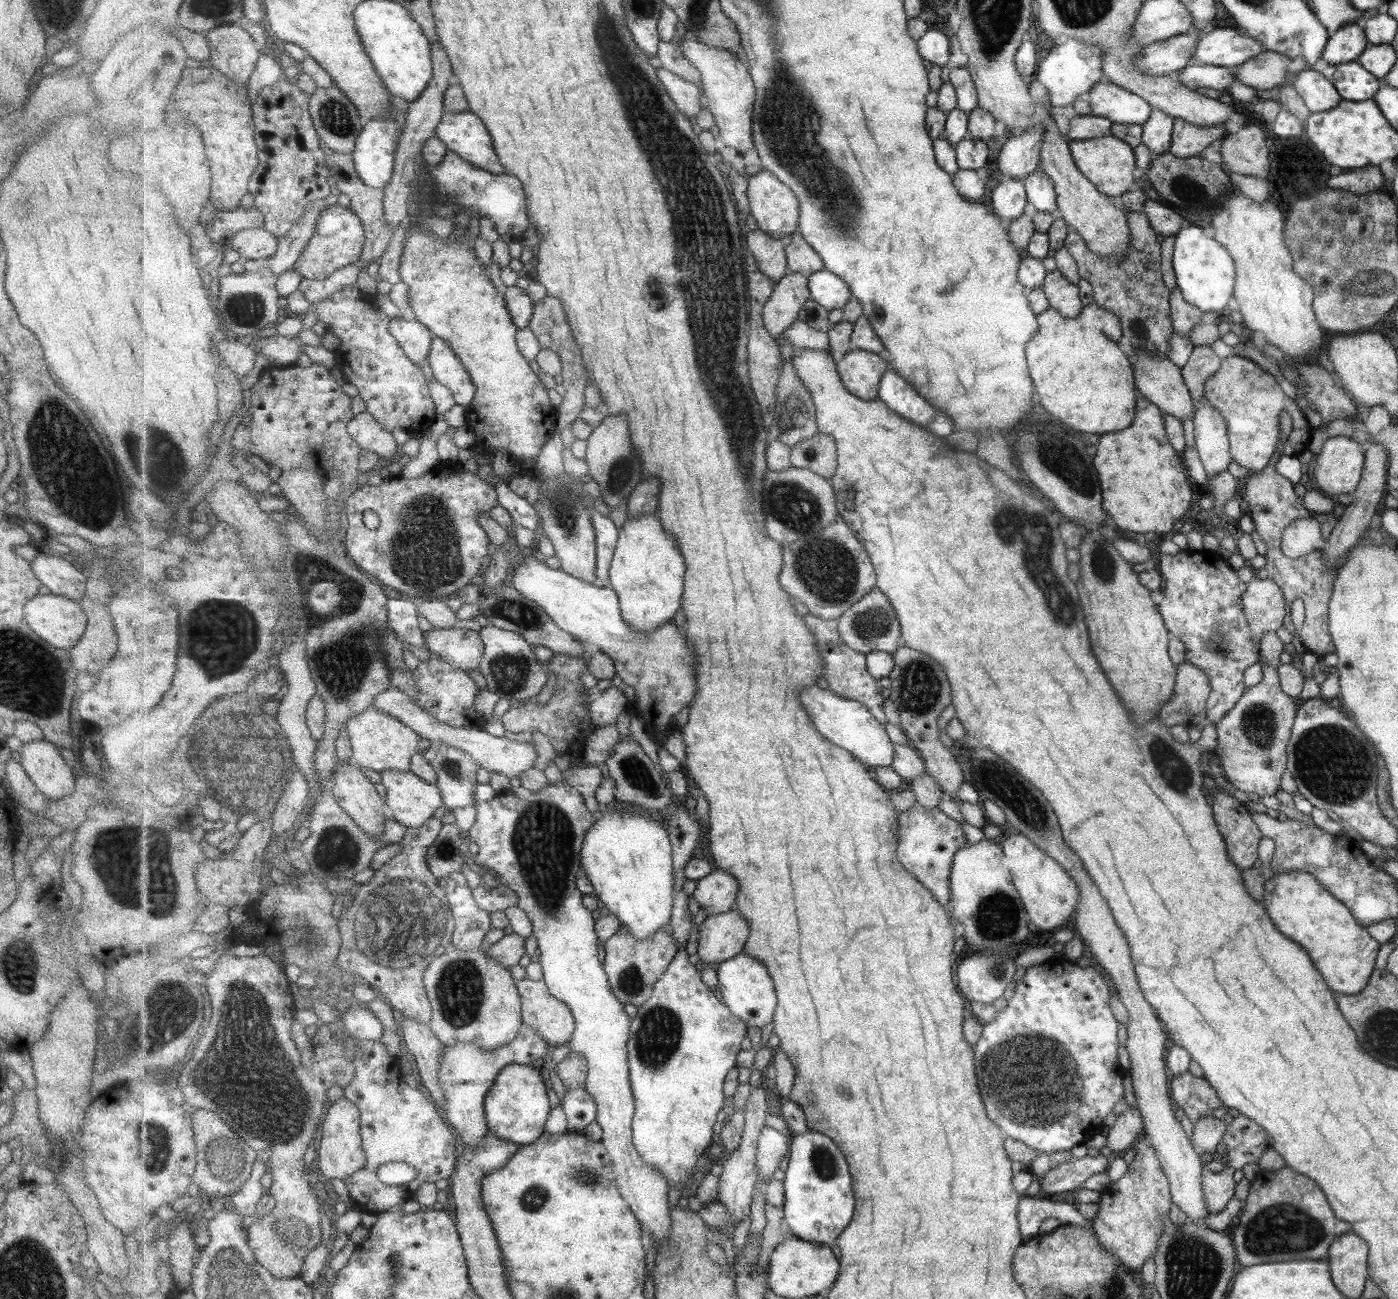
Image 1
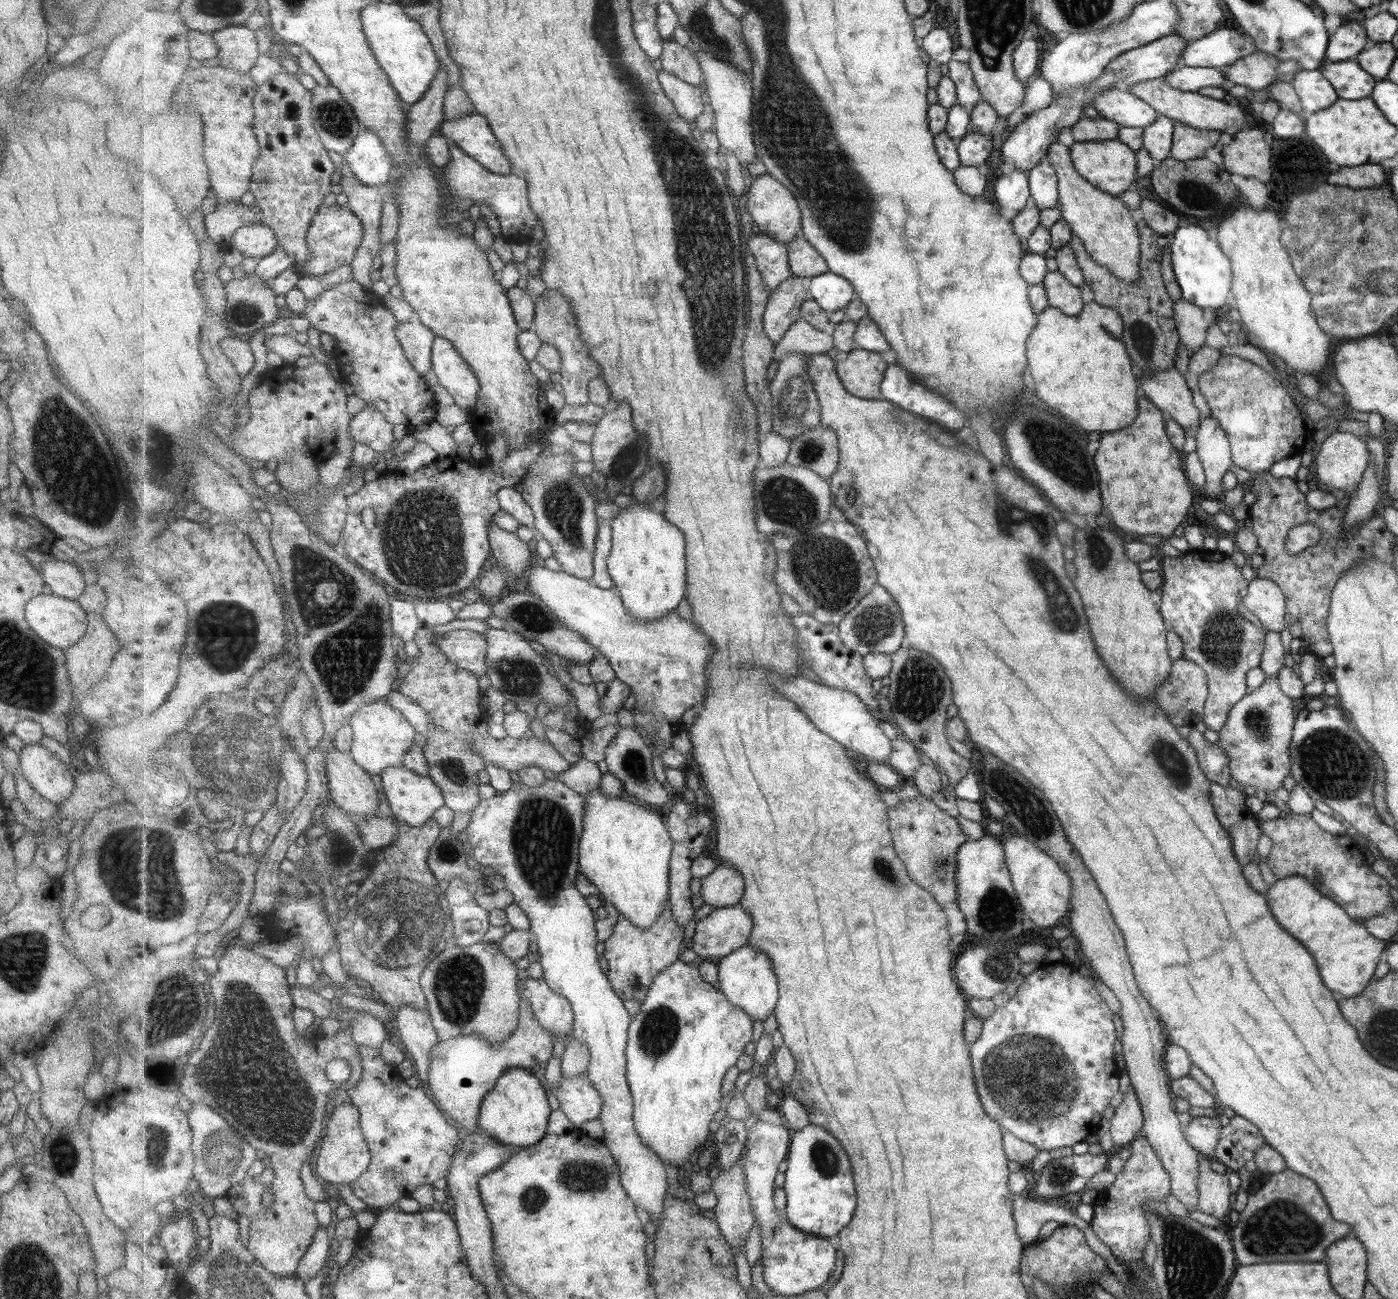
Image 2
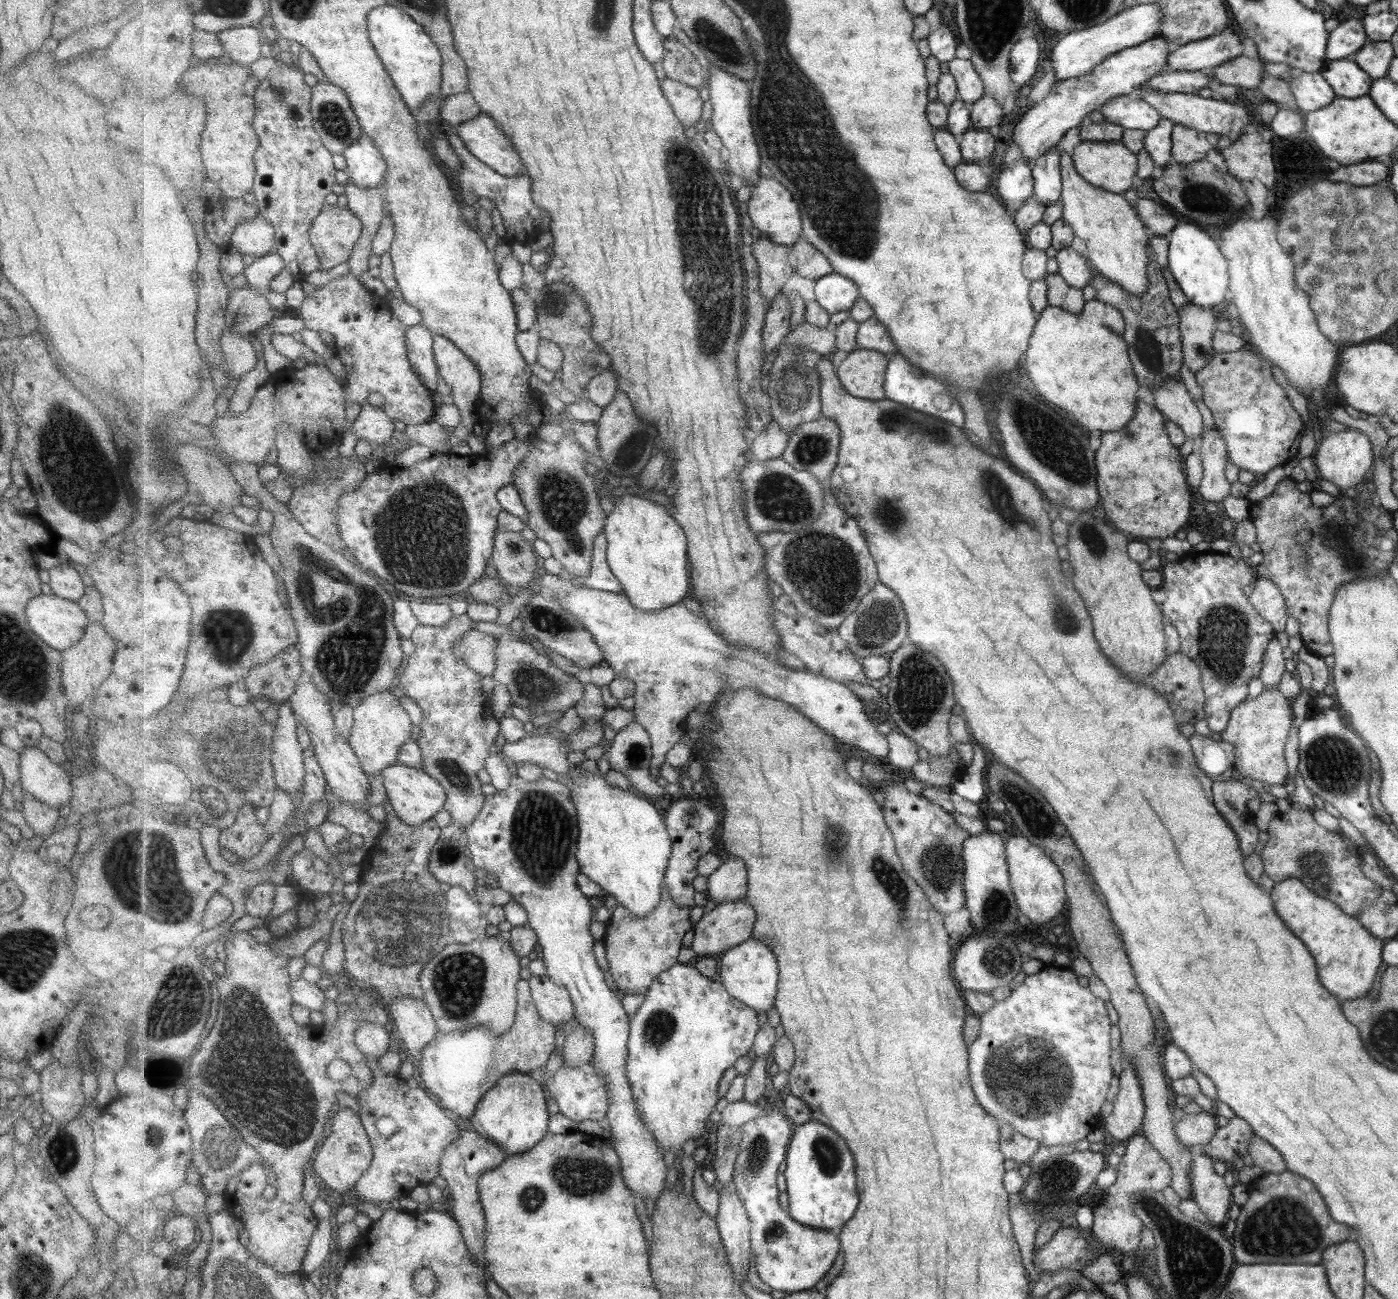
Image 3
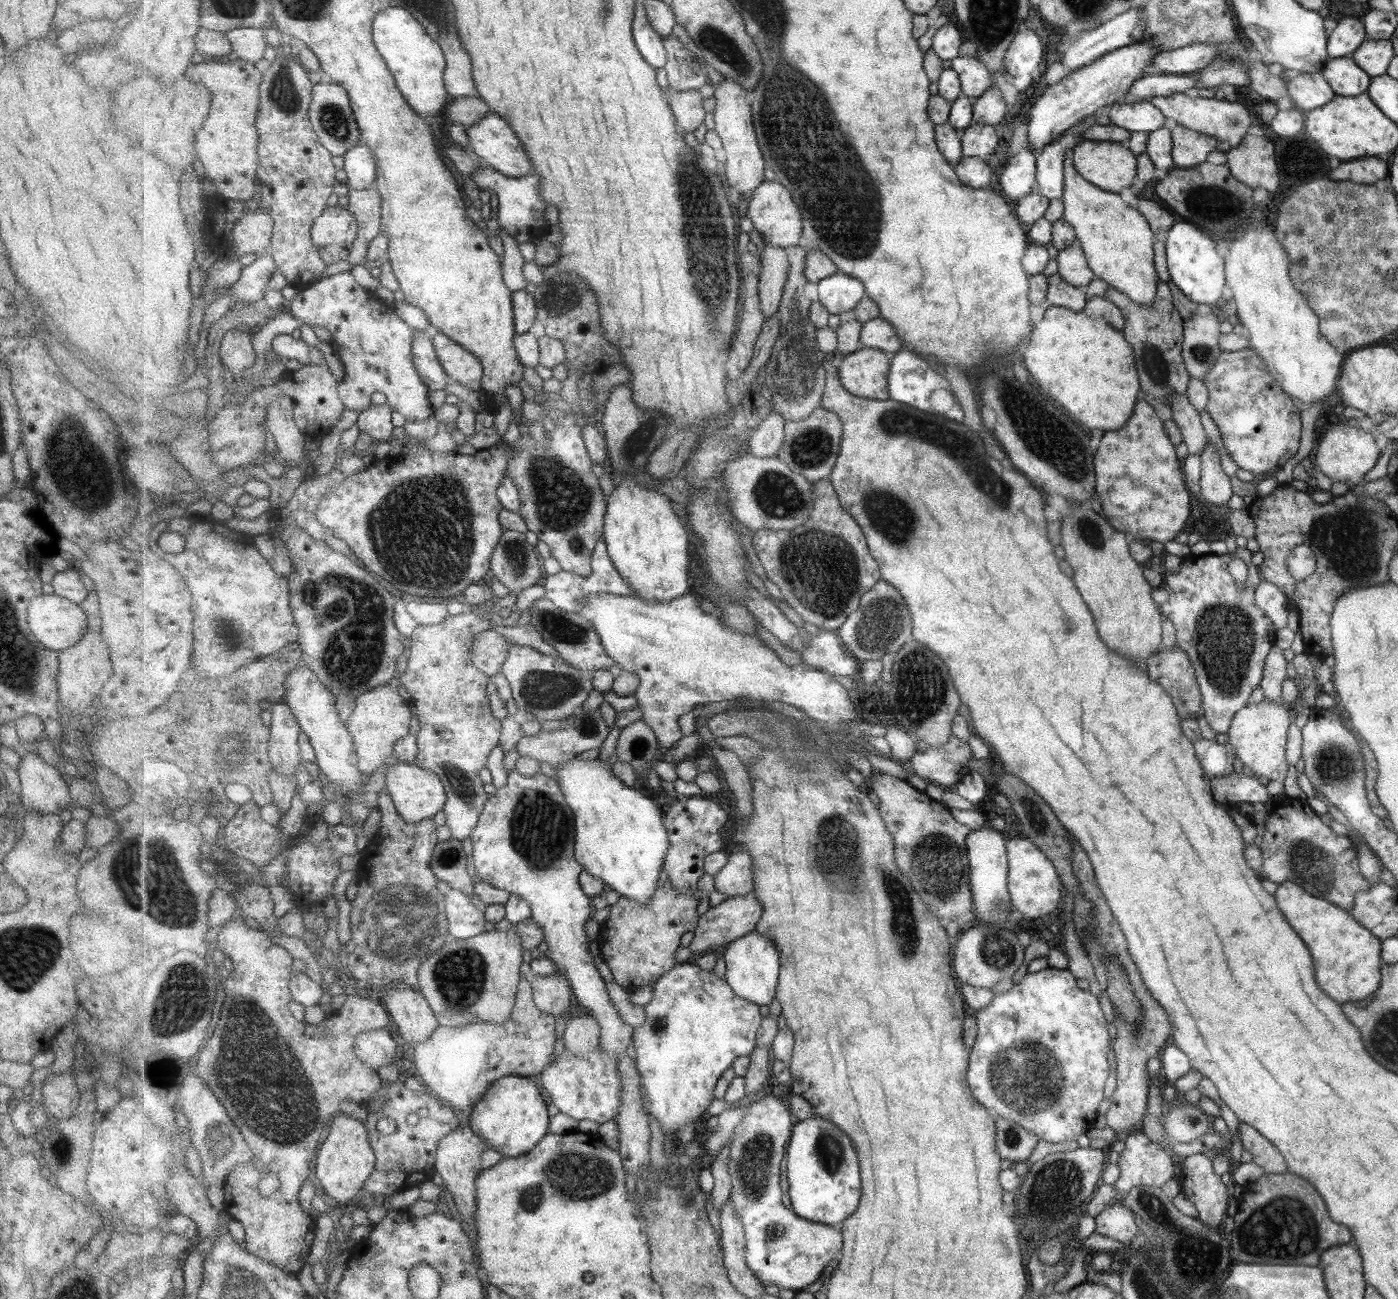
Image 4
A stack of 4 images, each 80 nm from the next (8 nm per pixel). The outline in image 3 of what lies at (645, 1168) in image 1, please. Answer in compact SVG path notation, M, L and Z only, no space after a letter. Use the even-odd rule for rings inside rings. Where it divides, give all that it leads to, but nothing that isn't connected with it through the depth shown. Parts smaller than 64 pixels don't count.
M515 774L507 790L497 791L488 797L482 811L465 832L469 840L467 848L471 865L481 874L495 873L500 888L509 892L512 898L528 912L529 924L539 936L538 944L542 947L548 975L555 984L560 984L569 991L575 1004L574 1018L579 1025L592 1032L595 1041L594 1067L602 1073L602 1078L606 1080L606 1087L610 1089L610 1107L605 1123L610 1128L612 1146L622 1161L623 1178L632 1192L639 1194L642 1199L647 1198L656 1202L662 1192L669 1187L665 1182L667 1166L663 1160L664 1153L659 1153L654 1134L647 1129L642 1113L638 1112L637 1097L634 1096L633 1085L630 1083L629 1016L621 1004L621 998L605 982L605 974L603 969L599 968L599 962L593 952L595 950L595 938L591 934L591 924L595 924L593 905L590 902L591 898L581 892L578 884L579 874L582 873L582 866L578 862L580 824L572 788L563 778L550 780L541 777L537 782L531 782Z

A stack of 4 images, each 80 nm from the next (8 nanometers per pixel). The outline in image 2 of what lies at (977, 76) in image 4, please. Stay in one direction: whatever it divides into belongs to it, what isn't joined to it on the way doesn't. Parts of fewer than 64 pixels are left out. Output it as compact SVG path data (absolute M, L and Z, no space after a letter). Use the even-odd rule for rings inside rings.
M953 60L947 66L947 76L954 84L956 104L971 112L980 101L981 95L975 86L970 68L965 63Z

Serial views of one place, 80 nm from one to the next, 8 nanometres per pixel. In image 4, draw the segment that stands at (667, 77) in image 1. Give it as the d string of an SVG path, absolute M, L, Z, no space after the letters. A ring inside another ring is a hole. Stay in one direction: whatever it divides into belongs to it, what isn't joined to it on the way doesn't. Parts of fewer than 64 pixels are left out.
M669 84L665 93L682 131L695 132L705 122L707 112L703 108L703 96L697 89L676 89Z

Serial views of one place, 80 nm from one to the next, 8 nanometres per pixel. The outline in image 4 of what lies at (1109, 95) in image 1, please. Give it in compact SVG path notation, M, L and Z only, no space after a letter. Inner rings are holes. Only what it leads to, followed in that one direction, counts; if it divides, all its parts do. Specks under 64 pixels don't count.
M1149 100L1113 103L1103 110L1111 125L1135 132L1156 131L1163 127L1165 117L1162 111L1155 108Z

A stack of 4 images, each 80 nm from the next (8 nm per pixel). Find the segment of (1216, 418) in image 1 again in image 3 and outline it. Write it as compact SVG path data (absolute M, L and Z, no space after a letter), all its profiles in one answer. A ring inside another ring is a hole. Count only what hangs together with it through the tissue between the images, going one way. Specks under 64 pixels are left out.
M1214 426L1211 430L1206 429L1195 446L1202 468L1202 479L1196 489L1206 502L1218 503L1229 494L1229 481L1225 475L1229 454L1222 434Z

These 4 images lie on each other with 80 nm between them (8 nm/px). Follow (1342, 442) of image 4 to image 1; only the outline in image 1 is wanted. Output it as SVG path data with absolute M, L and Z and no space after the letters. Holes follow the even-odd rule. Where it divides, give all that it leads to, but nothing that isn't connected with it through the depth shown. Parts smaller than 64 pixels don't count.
M1333 437L1326 440L1321 451L1313 457L1312 475L1317 488L1325 497L1336 498L1338 494L1352 493L1358 486L1363 464L1363 454L1349 438Z

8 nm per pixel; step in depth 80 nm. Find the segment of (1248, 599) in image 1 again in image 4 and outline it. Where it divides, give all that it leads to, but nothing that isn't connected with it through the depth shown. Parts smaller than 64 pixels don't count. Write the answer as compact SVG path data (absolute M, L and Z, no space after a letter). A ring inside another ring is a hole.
M1259 581L1259 586L1254 590L1254 603L1262 609L1263 614L1275 628L1285 628L1287 612L1291 606L1285 595L1274 584Z

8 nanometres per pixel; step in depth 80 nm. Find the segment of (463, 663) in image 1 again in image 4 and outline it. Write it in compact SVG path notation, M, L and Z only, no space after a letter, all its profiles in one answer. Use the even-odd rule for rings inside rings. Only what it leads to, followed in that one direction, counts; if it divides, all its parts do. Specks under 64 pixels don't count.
M495 630L480 632L470 646L475 667L487 676L497 676L507 660L511 645L513 644Z

